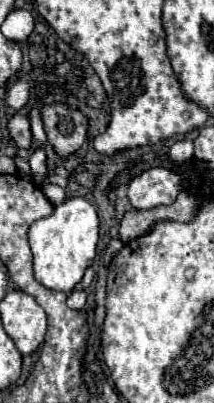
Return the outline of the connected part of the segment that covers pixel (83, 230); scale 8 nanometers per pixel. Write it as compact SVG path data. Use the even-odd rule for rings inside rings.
M67 199L49 217L35 221L29 227L29 245L33 251L33 271L35 279L53 291L71 293L75 285L83 279L85 269L93 263L99 241L99 219L95 207L83 199Z

